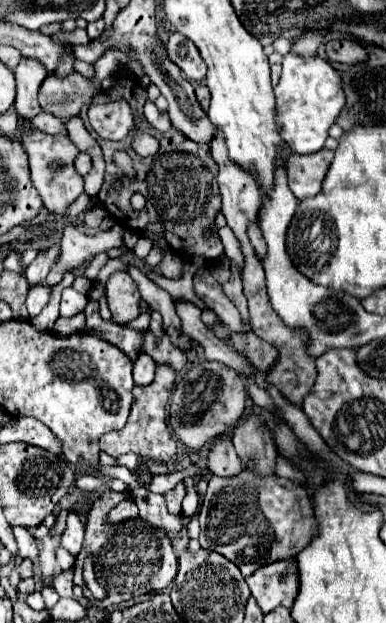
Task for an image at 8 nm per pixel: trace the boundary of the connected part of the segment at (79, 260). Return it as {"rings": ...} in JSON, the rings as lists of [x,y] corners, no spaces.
{"rings":[[[65,223],[61,229],[61,257],[57,269],[53,269],[45,277],[43,285],[55,285],[57,281],[61,281],[61,275],[65,271],[75,271],[91,261],[97,253],[105,253],[113,247],[125,247],[121,225],[115,225],[115,229],[103,231],[101,235],[85,235],[71,223]]]}

